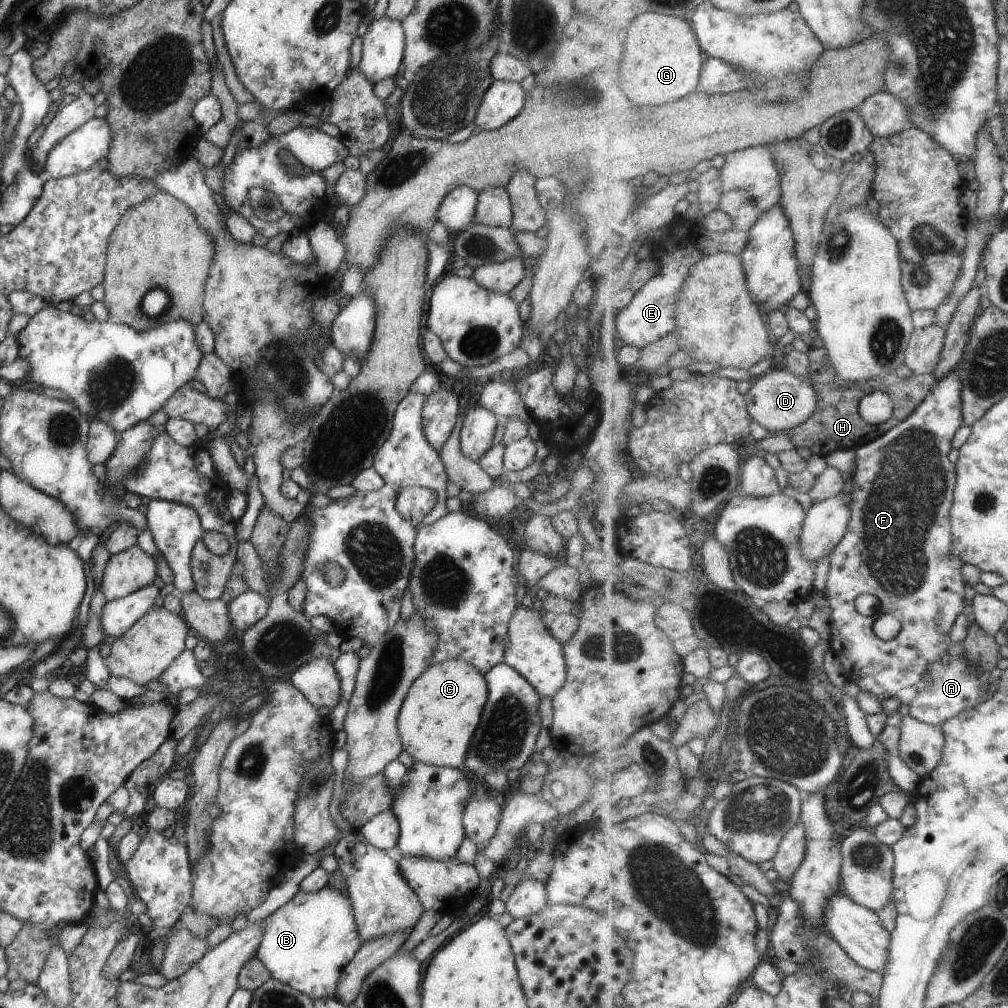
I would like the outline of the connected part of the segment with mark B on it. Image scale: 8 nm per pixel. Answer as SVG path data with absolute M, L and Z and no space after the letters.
M324 885L314 892L298 890L290 900L262 920L262 930L254 957L268 970L271 979L281 981L312 999L333 998L332 994L341 971L362 943L357 934L352 906L346 892L342 895L329 885Z

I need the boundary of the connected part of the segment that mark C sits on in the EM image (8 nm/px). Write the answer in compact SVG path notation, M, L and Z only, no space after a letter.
M444 660L429 665L409 685L397 713L396 727L403 750L413 761L438 767L461 766L486 696L483 675L464 660Z

